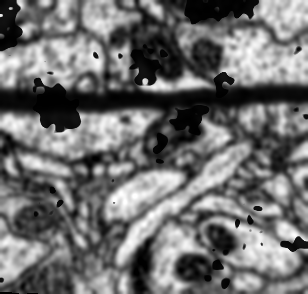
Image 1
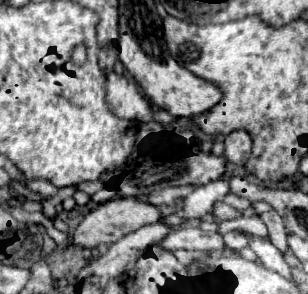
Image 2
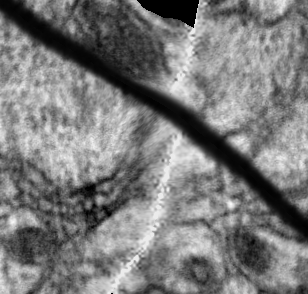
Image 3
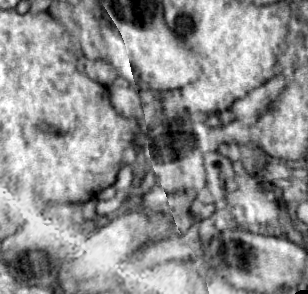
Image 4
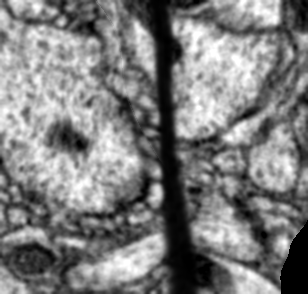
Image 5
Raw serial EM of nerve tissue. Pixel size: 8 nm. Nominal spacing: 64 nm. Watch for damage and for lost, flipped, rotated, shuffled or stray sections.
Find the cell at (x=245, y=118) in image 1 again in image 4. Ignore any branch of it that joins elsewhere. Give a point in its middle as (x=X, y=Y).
(x=248, y=110)

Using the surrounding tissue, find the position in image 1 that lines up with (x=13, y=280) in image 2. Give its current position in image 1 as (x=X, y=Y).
(x=27, y=252)

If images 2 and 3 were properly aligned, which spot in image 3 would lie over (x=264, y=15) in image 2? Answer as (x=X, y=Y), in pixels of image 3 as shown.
(x=261, y=8)

